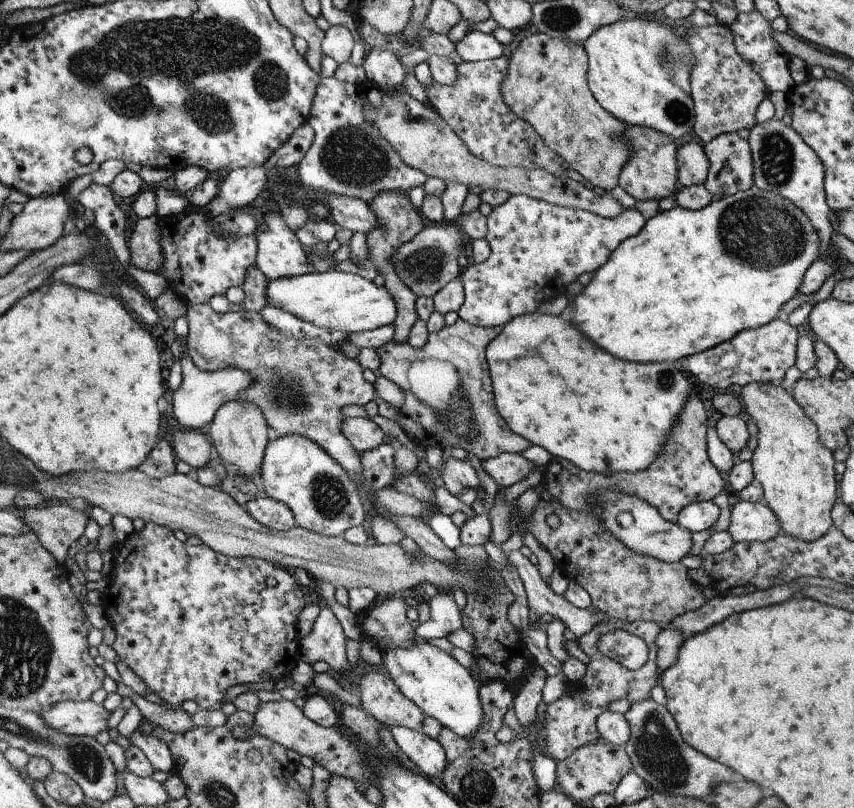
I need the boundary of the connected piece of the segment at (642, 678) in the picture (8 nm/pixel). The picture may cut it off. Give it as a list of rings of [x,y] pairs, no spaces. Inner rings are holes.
[[[608,617],[606,620],[596,623],[586,634],[578,637],[577,644],[590,658],[587,664],[585,675],[580,680],[584,682],[586,688],[584,696],[573,694],[573,687],[566,689],[556,702],[552,702],[547,706],[545,712],[545,725],[538,726],[541,731],[541,738],[548,742],[545,753],[556,761],[564,760],[570,756],[573,751],[582,745],[600,740],[600,734],[597,729],[597,718],[599,714],[608,710],[612,701],[626,699],[631,703],[636,699],[638,701],[650,698],[650,690],[655,685],[660,684],[660,668],[657,663],[657,634],[661,631],[662,625],[654,621],[635,621],[634,623],[617,621]],[[618,627],[629,630],[632,634],[639,636],[646,642],[649,648],[649,659],[644,666],[631,671],[598,650],[598,639],[605,632],[612,632]],[[570,690],[570,692],[568,692]]]

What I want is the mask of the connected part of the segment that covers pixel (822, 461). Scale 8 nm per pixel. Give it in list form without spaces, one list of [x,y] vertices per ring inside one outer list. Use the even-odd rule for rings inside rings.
[[[754,381],[744,385],[738,396],[742,399],[744,415],[758,428],[757,446],[751,457],[753,475],[763,488],[763,502],[778,517],[781,532],[810,542],[824,536],[833,525],[832,507],[836,502],[836,465],[833,450],[825,447],[819,439],[816,424],[798,404],[793,394],[782,386],[770,381]]]

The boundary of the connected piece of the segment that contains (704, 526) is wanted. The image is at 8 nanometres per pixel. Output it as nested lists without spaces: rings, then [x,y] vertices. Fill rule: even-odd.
[[[713,501],[689,504],[680,511],[676,524],[690,532],[710,529],[720,516],[720,508]]]

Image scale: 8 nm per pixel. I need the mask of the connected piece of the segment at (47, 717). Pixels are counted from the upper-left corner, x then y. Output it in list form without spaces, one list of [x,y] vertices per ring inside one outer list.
[[[66,701],[59,703],[51,708],[50,711],[44,711],[41,717],[48,723],[48,726],[69,735],[94,737],[103,730],[109,730],[108,718],[110,711],[104,708],[102,703],[89,701]]]

